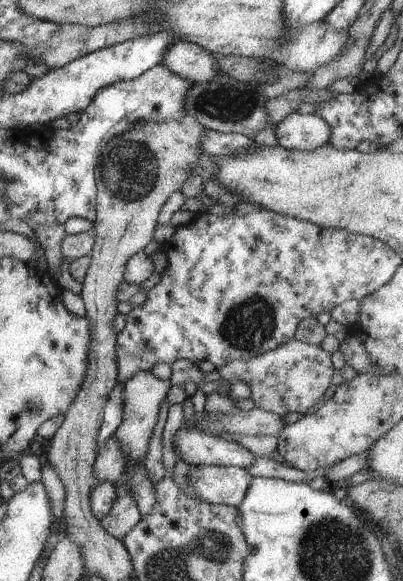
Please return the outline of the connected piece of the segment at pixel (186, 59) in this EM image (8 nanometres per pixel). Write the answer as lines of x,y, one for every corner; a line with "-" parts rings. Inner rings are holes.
176,40
169,50
161,57
158,65
167,67
173,74
179,75
181,78
188,79
189,82
209,82
217,74
216,56
208,50
202,49
196,44
187,41

